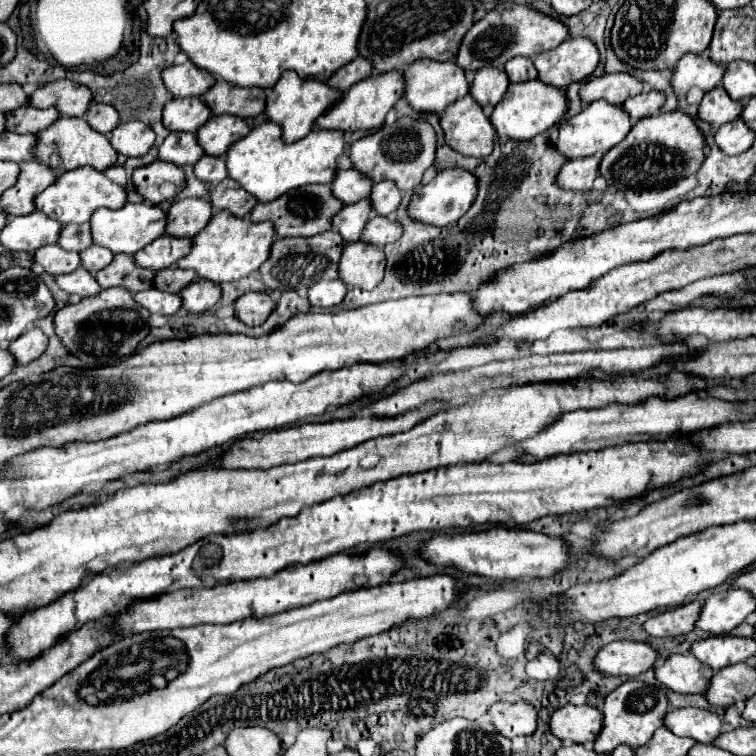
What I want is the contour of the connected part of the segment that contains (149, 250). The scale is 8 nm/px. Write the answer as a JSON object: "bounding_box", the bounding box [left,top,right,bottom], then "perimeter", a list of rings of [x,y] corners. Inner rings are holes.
{"bounding_box":[134,236,190,270],"perimeter":[[[160,236],[158,240],[150,242],[142,252],[134,254],[134,264],[148,270],[162,270],[174,266],[182,256],[190,252],[190,238],[174,238],[174,236]]]}

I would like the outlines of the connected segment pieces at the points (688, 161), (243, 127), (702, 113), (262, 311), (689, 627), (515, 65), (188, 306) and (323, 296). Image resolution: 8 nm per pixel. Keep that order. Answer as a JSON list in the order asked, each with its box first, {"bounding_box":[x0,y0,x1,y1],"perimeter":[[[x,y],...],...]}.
[{"bounding_box":[598,112,704,192],"perimeter":[[[666,112],[642,118],[630,128],[630,136],[602,156],[598,174],[606,178],[610,188],[620,192],[644,192],[674,186],[678,180],[696,174],[704,160],[704,136],[696,122],[684,112]]]},{"bounding_box":[196,116,250,158],"perimeter":[[[212,116],[202,128],[198,128],[196,138],[204,154],[222,158],[230,144],[246,136],[246,132],[250,132],[250,128],[238,116]]]},{"bounding_box":[698,86,742,128],"perimeter":[[[722,86],[706,92],[702,102],[698,104],[698,118],[714,128],[736,120],[740,112],[742,112],[742,102],[732,100]]]},{"bounding_box":[234,292,274,326],"perimeter":[[[246,292],[234,302],[234,316],[246,326],[260,326],[274,310],[274,300],[262,292]]]},{"bounding_box":[644,600,702,638],"perimeter":[[[694,600],[690,604],[682,604],[682,606],[658,612],[644,622],[644,630],[654,638],[688,634],[694,630],[694,622],[700,616],[700,608],[702,604]]]},{"bounding_box":[504,56,538,82],"perimeter":[[[516,56],[514,60],[508,60],[504,70],[506,70],[510,82],[526,82],[526,80],[538,78],[538,72],[536,72],[532,60],[530,58],[522,58],[522,56]]]},{"bounding_box":[182,278,220,314],"perimeter":[[[194,278],[182,292],[182,308],[194,314],[212,310],[220,300],[220,288],[208,280]]]},{"bounding_box":[308,280,346,308],"perimeter":[[[322,280],[308,288],[308,300],[316,308],[330,308],[344,300],[346,284],[342,280]]]}]

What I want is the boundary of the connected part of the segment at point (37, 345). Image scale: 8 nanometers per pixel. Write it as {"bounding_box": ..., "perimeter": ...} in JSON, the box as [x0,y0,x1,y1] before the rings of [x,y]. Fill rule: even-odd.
{"bounding_box":[8,328,48,366],"perimeter":[[[30,328],[22,336],[18,336],[14,344],[10,344],[8,352],[14,356],[16,364],[20,366],[20,364],[30,364],[32,360],[40,358],[46,346],[48,346],[48,336],[40,328]]]}

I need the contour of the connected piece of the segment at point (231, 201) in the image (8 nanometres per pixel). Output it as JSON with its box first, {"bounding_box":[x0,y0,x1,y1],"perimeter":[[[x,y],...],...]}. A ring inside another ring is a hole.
{"bounding_box":[210,178,256,218],"perimeter":[[[226,178],[218,184],[210,184],[210,204],[216,210],[228,210],[238,218],[246,218],[246,214],[254,208],[256,200],[248,192],[244,192],[234,180]]]}

